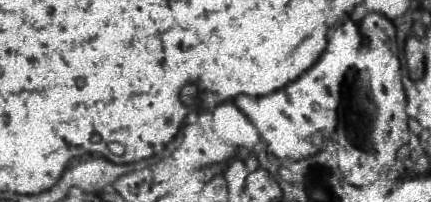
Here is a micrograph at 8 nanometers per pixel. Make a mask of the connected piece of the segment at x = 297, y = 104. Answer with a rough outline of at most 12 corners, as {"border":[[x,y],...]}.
{"border":[[345,21],[283,89],[235,99],[279,159],[315,155],[337,125],[361,35]]}

